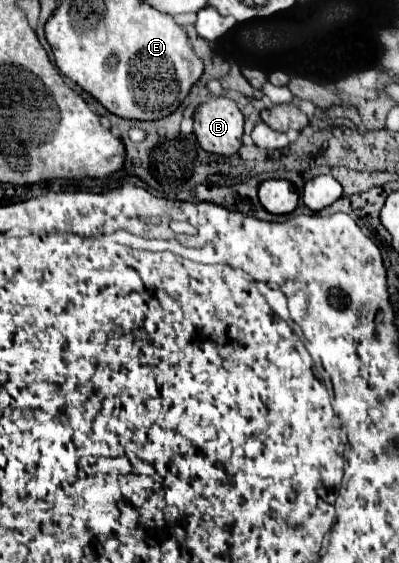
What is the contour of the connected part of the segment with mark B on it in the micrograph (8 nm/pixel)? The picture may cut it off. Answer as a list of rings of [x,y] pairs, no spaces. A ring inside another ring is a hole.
[[[212,97],[196,109],[194,133],[204,151],[230,157],[242,145],[244,115],[234,99]]]

